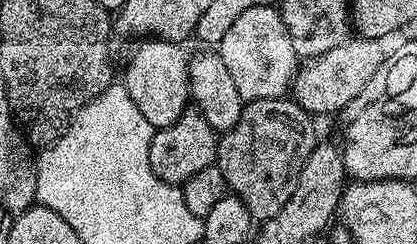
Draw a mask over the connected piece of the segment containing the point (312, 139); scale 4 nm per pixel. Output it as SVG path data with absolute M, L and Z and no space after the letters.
M276 97L275 99L259 99L258 101L246 101L242 104L241 114L239 115L239 123L235 123L235 127L227 133L220 134L217 143L217 160L215 164L219 167L219 171L223 171L223 179L225 180L228 192L234 197L243 199L243 203L247 203L247 211L251 211L254 222L260 223L271 219L275 215L279 215L279 211L283 211L283 207L287 207L287 203L295 195L295 187L299 183L299 175L303 175L303 167L309 162L311 151L317 146L319 134L313 126L314 118L303 107L299 107L297 102L285 97Z

